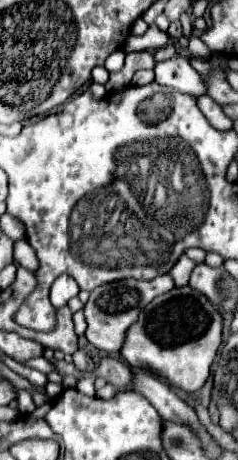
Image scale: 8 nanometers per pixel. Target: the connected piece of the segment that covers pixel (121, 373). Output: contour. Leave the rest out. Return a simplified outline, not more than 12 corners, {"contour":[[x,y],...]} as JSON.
{"contour":[[102,359],[90,375],[118,391],[132,389],[132,371],[120,359]]}

